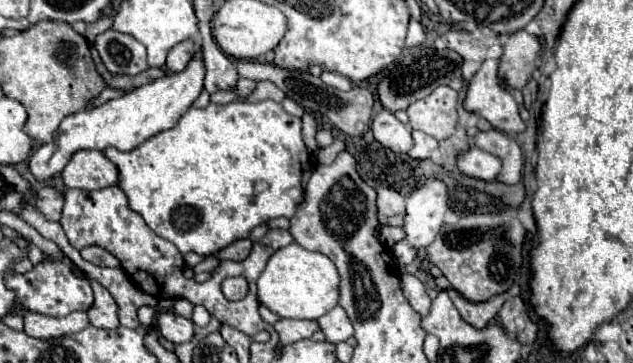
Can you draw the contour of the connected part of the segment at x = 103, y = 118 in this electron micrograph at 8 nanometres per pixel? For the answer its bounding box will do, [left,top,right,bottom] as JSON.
[28,53,204,183]

